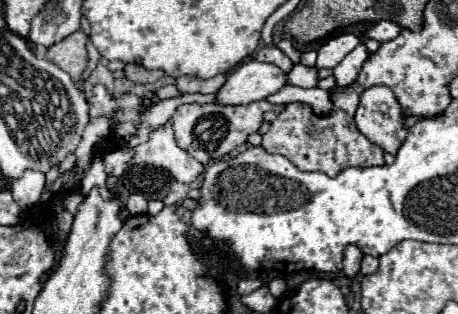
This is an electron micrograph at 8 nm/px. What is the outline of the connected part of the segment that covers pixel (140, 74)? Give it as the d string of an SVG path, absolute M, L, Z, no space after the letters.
M126 65L124 73L126 73L126 79L130 79L134 83L142 83L142 85L144 83L154 83L160 77L164 77L162 71L148 71L148 69L140 67L140 65Z

